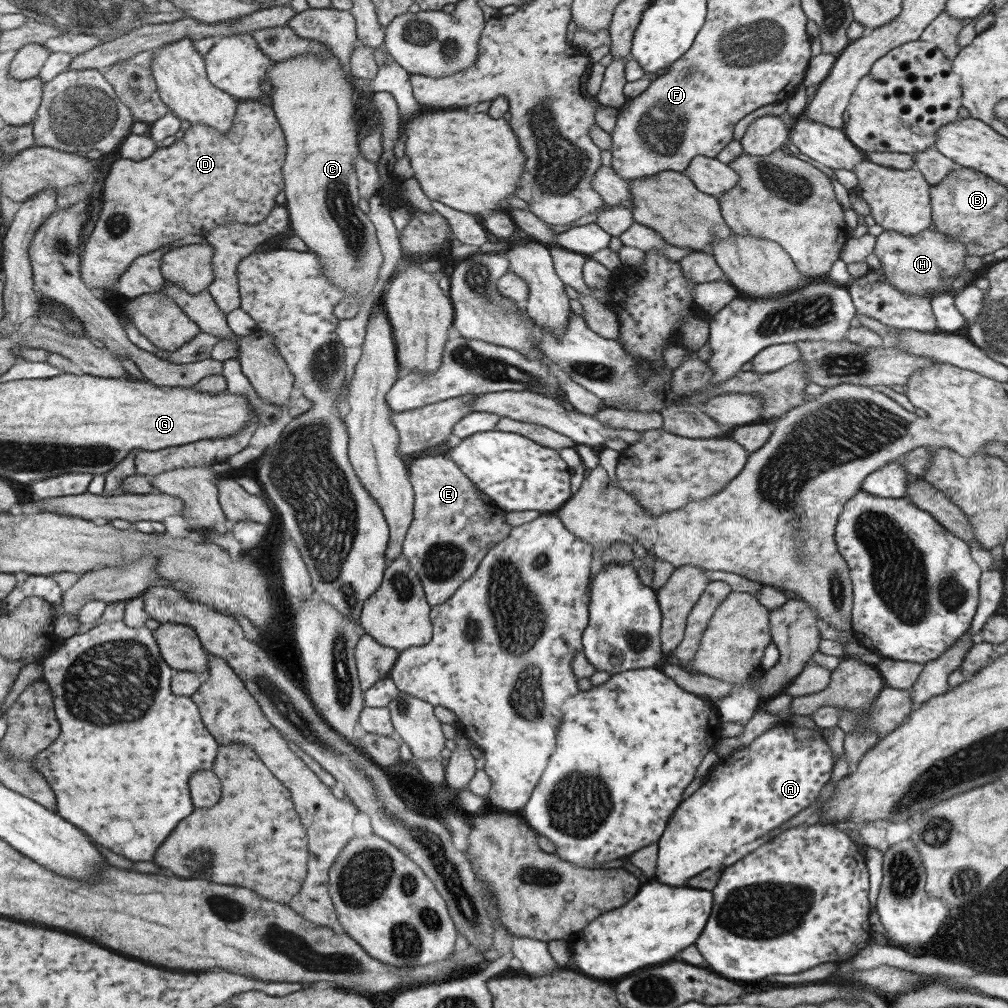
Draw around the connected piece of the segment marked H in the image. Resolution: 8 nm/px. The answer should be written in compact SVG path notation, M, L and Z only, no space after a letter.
M927 228L915 236L883 231L875 237L872 253L878 258L882 268L881 274L883 274L885 280L889 281L891 286L907 294L925 295L929 298L936 293L949 292L951 277L965 267L963 264L963 259L966 256L965 247L958 242L946 240L946 237L939 233L937 229L932 232Z

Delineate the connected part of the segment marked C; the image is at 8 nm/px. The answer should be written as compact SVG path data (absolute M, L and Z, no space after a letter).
M303 53L299 56L292 56L288 59L283 59L282 61L274 61L274 65L271 65L269 69L266 70L267 82L273 90L269 92L268 103L272 108L274 117L277 119L279 128L283 133L286 153L284 154L284 161L282 167L280 168L282 174L283 194L285 195L285 208L289 219L289 231L297 235L307 246L307 250L316 254L316 257L320 260L320 269L324 270L326 277L330 280L332 285L335 285L338 289L341 289L345 294L358 295L357 300L359 300L360 306L358 306L360 312L365 312L368 314L368 310L375 304L379 303L379 294L376 292L376 278L378 275L379 265L381 260L381 251L379 250L376 241L376 232L373 224L370 222L366 214L364 214L357 207L358 196L358 180L353 168L353 160L355 160L355 154L357 154L357 134L360 129L360 124L355 118L355 111L357 109L357 104L360 100L353 101L353 94L357 93L354 89L354 79L352 76L347 76L343 73L341 69L341 63L338 61L337 57L329 57L328 59L315 58L311 53Z

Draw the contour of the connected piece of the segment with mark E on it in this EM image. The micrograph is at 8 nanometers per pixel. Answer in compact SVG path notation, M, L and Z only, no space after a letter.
M417 458L409 464L407 474L413 490L412 521L402 542L401 555L419 578L427 604L431 607L443 604L463 581L475 573L485 553L508 535L511 526L505 522L504 510L483 503L478 498L476 486L449 458Z

